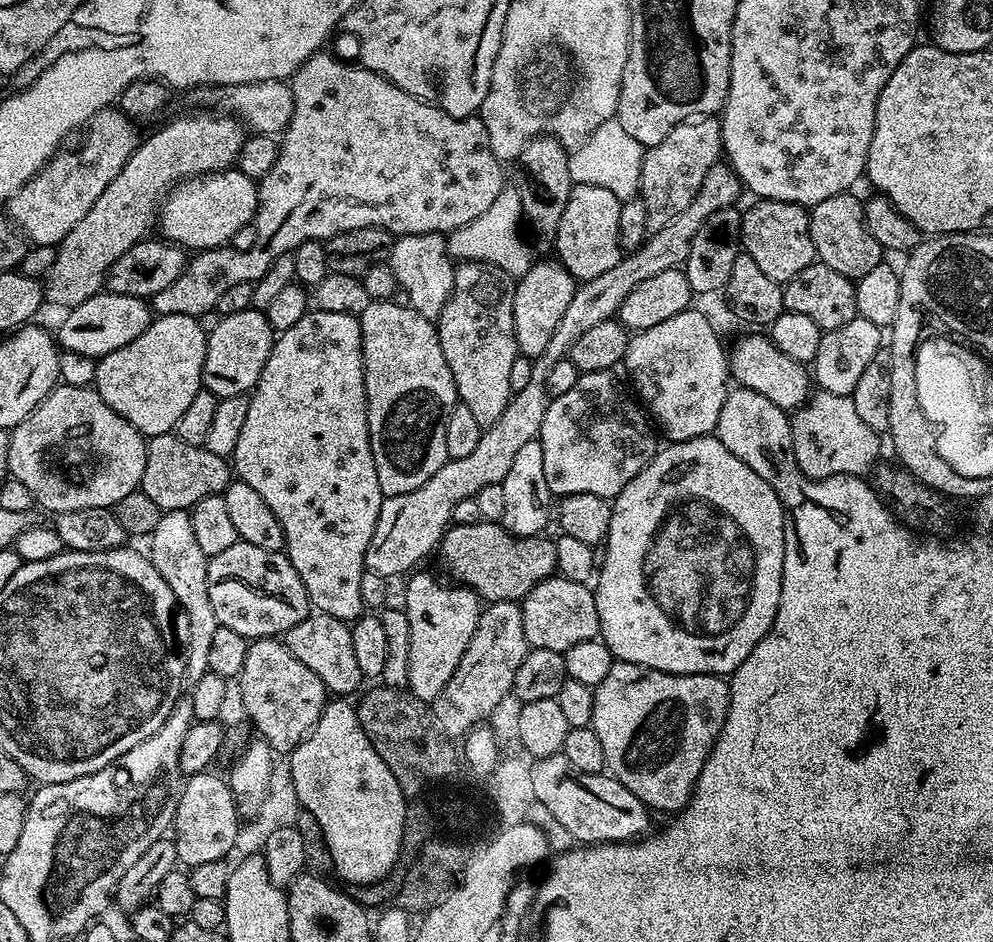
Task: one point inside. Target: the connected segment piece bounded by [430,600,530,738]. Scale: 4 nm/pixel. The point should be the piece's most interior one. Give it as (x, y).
(484, 678)

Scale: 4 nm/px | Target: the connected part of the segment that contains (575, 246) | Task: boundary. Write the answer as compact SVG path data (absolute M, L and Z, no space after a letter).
M577 184L570 190L562 222L558 222L554 252L557 252L555 255L559 263L577 282L598 278L598 274L606 274L606 270L618 266L622 255L618 238L621 203L621 200L614 198L614 194L610 194L610 190L602 190L602 186Z

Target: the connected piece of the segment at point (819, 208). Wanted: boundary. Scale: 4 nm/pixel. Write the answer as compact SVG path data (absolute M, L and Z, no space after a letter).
M846 191L834 194L834 198L826 198L826 202L811 205L810 238L819 263L831 266L838 274L846 274L846 278L855 282L882 262L882 249L866 226L861 197L852 195L851 191Z

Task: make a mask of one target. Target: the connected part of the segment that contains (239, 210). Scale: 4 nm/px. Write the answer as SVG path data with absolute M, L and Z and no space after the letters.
M235 166L225 168L223 172L207 172L199 178L181 180L158 208L158 228L164 231L161 232L163 239L171 240L185 250L225 247L232 241L236 231L242 230L242 226L255 221L258 202L257 187L257 181L246 178L246 174L242 174Z

